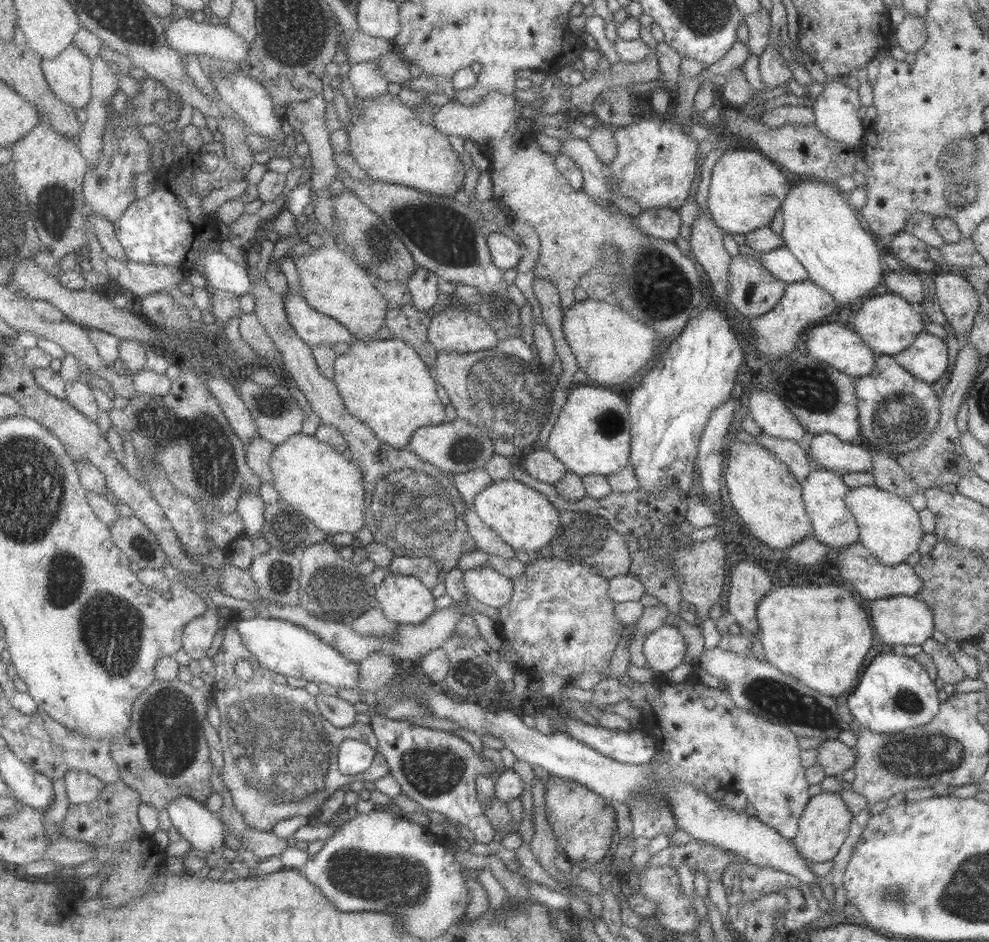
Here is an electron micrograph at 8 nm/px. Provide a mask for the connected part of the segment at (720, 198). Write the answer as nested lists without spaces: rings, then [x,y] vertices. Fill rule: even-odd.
[[[756,150],[726,151],[712,168],[708,204],[713,221],[725,235],[752,233],[768,227],[791,189],[784,169]]]

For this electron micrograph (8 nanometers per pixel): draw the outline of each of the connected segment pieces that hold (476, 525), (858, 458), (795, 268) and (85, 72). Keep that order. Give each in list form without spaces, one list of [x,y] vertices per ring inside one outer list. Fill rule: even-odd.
[[[466,501],[465,505],[465,519],[469,525],[469,531],[474,538],[477,538],[479,548],[488,554],[497,554],[509,559],[516,558],[517,549],[508,544],[502,535],[480,516],[475,507],[476,504]]]
[[[835,434],[814,435],[806,447],[822,469],[837,473],[862,473],[872,471],[873,458],[864,442],[844,442]]]
[[[744,243],[739,249],[741,254],[757,258],[774,278],[782,282],[790,284],[809,278],[809,272],[804,265],[785,246],[770,252],[758,252]]]
[[[79,44],[70,45],[60,57],[43,58],[49,83],[67,103],[78,109],[88,108],[94,96],[95,64]]]

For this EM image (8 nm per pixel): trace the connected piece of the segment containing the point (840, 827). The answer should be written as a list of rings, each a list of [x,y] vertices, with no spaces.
[[[821,793],[810,797],[808,804],[798,822],[798,833],[793,844],[798,854],[808,862],[825,863],[833,861],[840,847],[848,839],[852,813],[839,793]]]

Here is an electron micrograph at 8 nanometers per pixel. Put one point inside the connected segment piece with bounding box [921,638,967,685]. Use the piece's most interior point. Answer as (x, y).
(950, 671)

